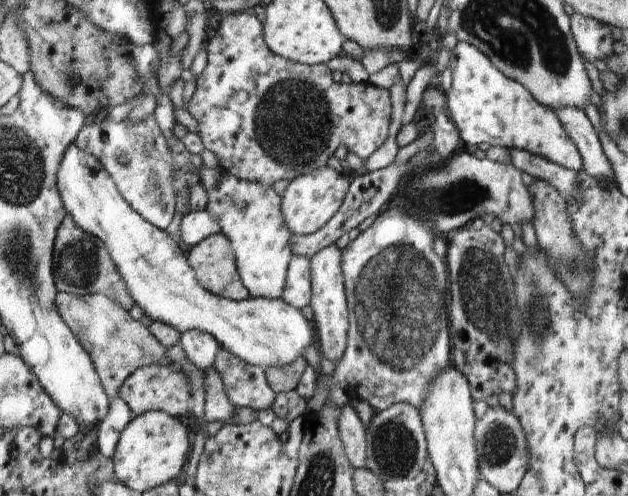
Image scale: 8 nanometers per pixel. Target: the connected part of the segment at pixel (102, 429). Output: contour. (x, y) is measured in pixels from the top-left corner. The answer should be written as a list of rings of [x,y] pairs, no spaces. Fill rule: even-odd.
[[[118,395],[109,402],[109,410],[97,431],[96,450],[104,457],[114,455],[123,429],[132,421],[128,404]]]

